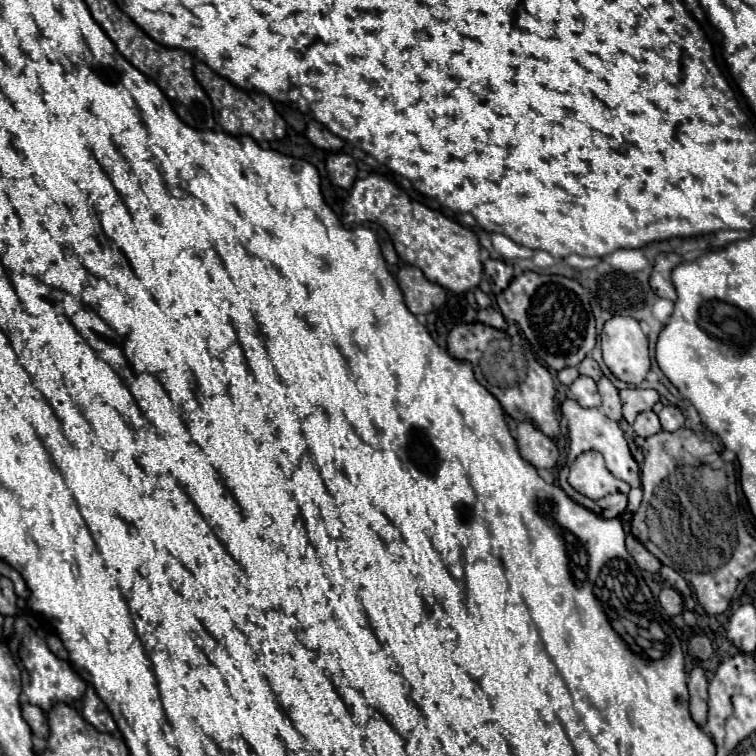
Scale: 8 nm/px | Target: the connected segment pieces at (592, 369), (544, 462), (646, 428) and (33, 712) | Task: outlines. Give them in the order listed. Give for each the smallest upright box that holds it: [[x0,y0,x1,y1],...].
[[579,356,601,382],[517,422,559,470],[633,410,661,438],[23,704,49,738]]

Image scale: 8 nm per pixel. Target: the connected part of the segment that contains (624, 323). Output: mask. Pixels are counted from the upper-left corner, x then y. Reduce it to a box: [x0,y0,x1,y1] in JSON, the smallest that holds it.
[601,316,651,386]

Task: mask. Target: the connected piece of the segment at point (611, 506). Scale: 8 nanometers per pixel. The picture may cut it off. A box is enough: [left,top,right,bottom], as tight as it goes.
[561,486,627,518]

